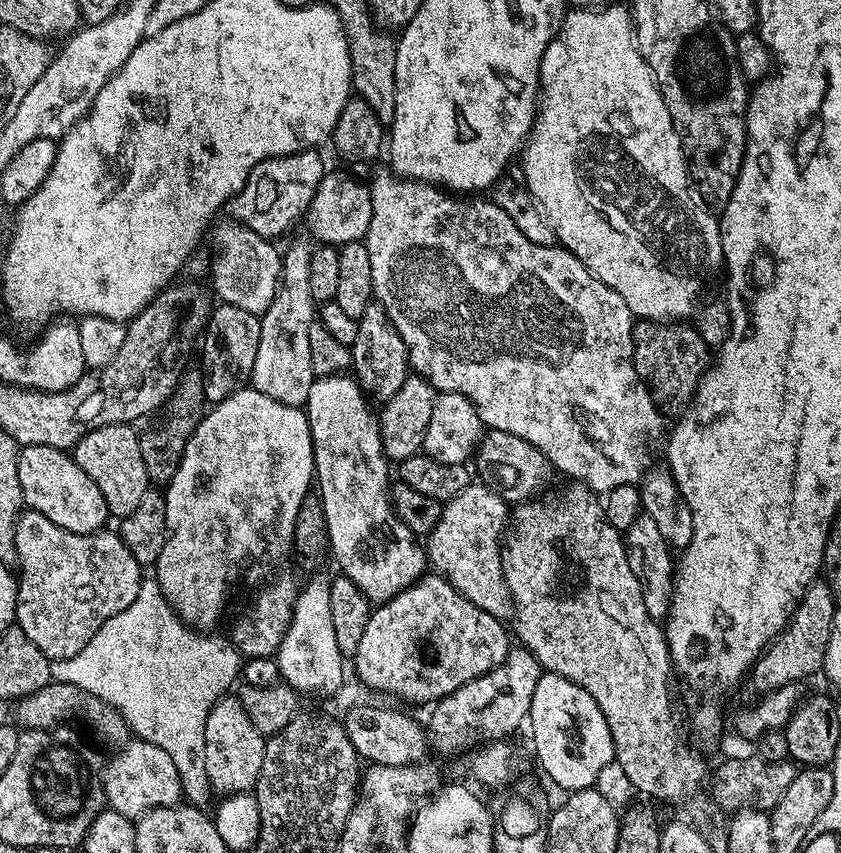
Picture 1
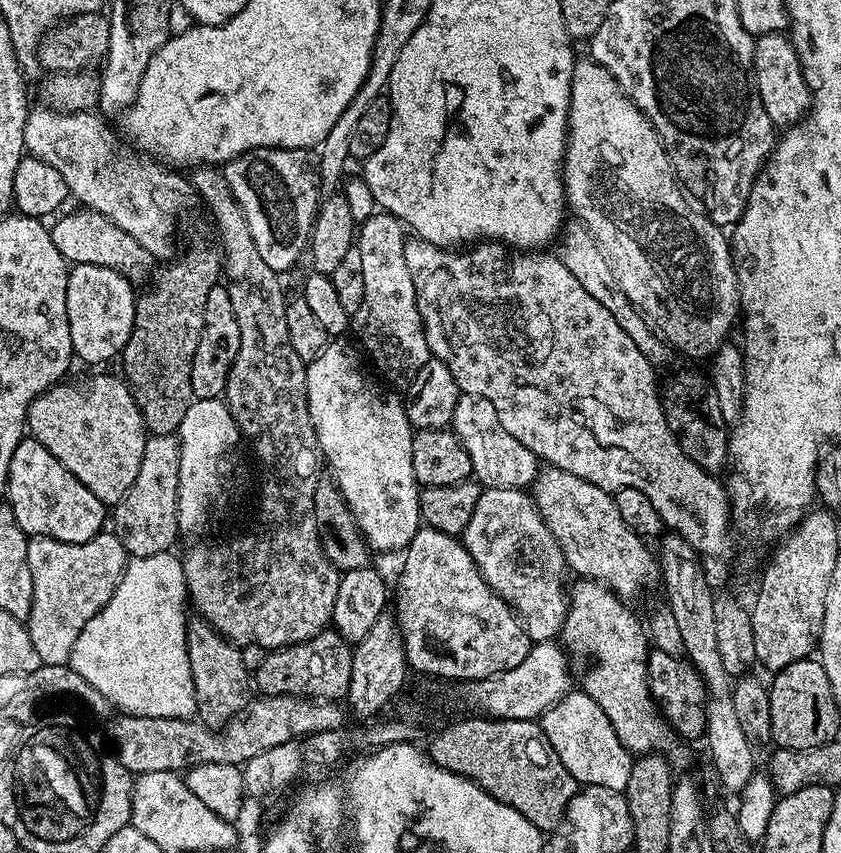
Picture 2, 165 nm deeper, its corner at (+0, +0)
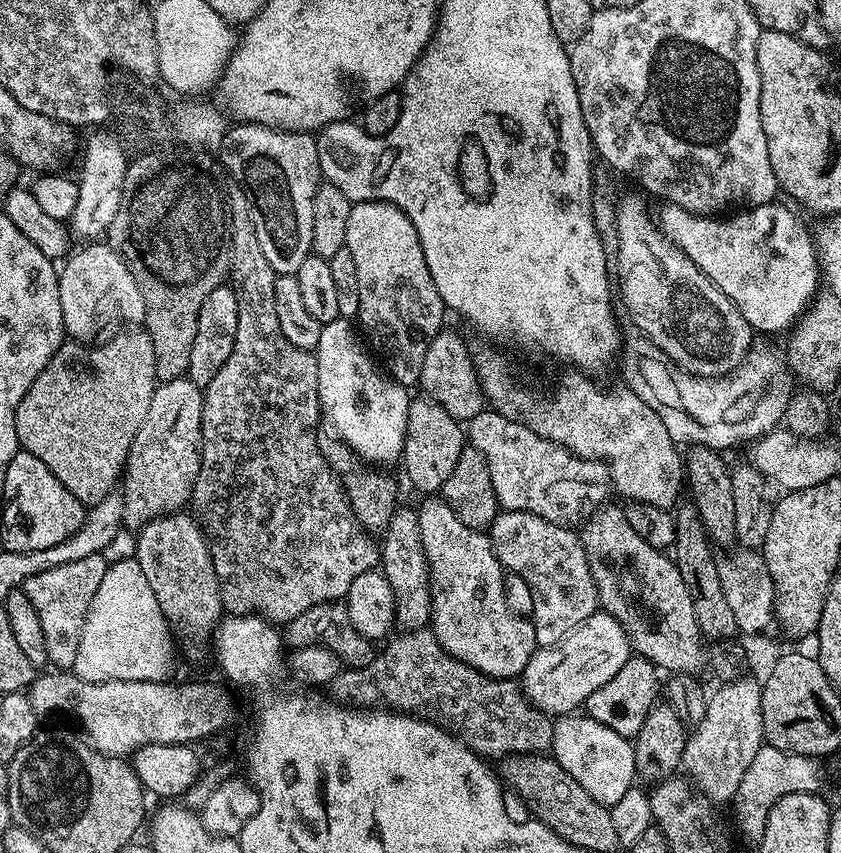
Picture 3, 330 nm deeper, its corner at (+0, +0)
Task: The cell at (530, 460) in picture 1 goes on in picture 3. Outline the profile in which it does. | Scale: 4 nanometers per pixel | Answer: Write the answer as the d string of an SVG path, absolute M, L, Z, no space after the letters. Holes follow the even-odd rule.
M600 506L584 524L584 532L579 533L582 546L586 550L586 558L590 566L590 574L594 578L596 599L599 607L613 616L628 635L631 651L637 656L656 665L657 669L665 673L675 674L687 672L699 673L700 663L705 663L706 648L702 643L700 625L695 620L694 602L691 601L690 590L687 589L685 579L679 573L679 566L667 551L650 546L650 542L642 542L637 532L626 522L623 507L606 508Z

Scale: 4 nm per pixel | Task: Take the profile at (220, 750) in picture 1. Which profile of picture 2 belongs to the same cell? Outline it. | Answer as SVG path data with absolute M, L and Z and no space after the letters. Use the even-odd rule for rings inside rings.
M189 619L187 626L190 670L197 698L196 716L209 728L217 729L248 707L250 671L242 664L241 649L218 635L205 620Z

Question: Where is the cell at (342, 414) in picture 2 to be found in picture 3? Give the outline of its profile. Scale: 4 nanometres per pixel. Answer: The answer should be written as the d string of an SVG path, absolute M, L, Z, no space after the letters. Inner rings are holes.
M340 317L334 322L321 325L321 328L322 335L314 355L318 366L319 400L323 415L327 419L330 417L334 426L333 431L366 462L394 459L397 461L404 449L406 419L409 413L409 402L412 399L409 391L362 350L357 327L349 317Z

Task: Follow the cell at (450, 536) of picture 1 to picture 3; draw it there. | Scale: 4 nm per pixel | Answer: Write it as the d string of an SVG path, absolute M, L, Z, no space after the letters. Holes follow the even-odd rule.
M497 511L490 529L492 549L496 551L496 557L500 559L501 568L512 572L528 587L532 595L532 613L530 619L536 631L536 642L541 648L548 648L551 644L559 644L565 640L573 630L586 618L590 618L598 611L596 599L596 587L594 578L590 574L590 566L586 558L586 550L582 546L579 535L563 524L552 524L534 513Z

